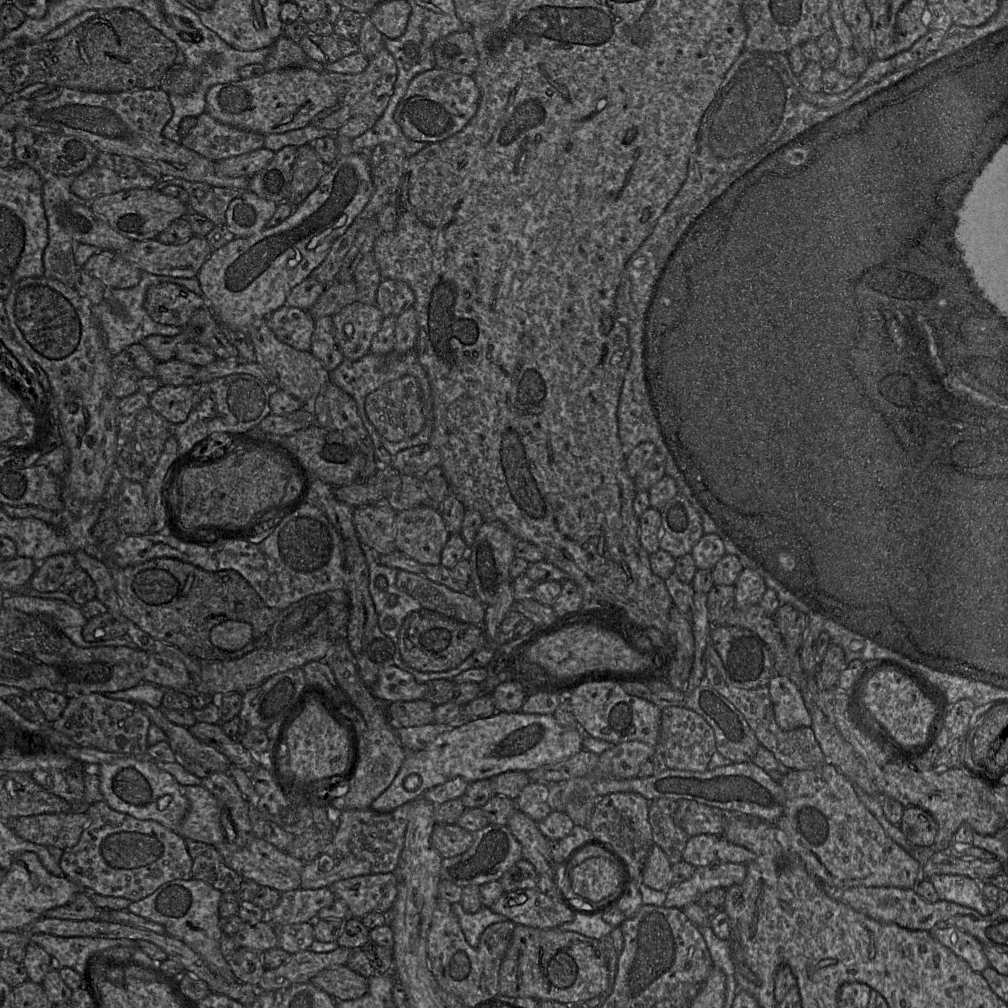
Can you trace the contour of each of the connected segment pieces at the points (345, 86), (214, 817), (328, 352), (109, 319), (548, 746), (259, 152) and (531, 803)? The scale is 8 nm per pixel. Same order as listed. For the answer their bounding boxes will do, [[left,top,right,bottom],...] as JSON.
[[323,47,397,121],[177,785,225,845],[310,317,344,372],[94,272,183,355],[370,712,584,813],[215,147,275,178],[515,782,552,823]]

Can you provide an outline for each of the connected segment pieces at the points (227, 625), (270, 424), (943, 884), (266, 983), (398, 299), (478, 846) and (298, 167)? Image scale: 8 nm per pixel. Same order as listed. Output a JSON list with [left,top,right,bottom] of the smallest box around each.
[[210,620,252,652],[259,406,317,437],[928,875,990,916],[257,947,352,992],[376,279,415,317],[440,823,522,888],[287,144,327,206]]

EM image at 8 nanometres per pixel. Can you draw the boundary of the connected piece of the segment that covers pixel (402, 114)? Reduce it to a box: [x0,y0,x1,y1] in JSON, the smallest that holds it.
[394,68,480,143]

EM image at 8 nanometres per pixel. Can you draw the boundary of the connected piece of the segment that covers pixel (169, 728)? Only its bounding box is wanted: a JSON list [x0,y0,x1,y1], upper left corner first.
[138,704,231,778]

